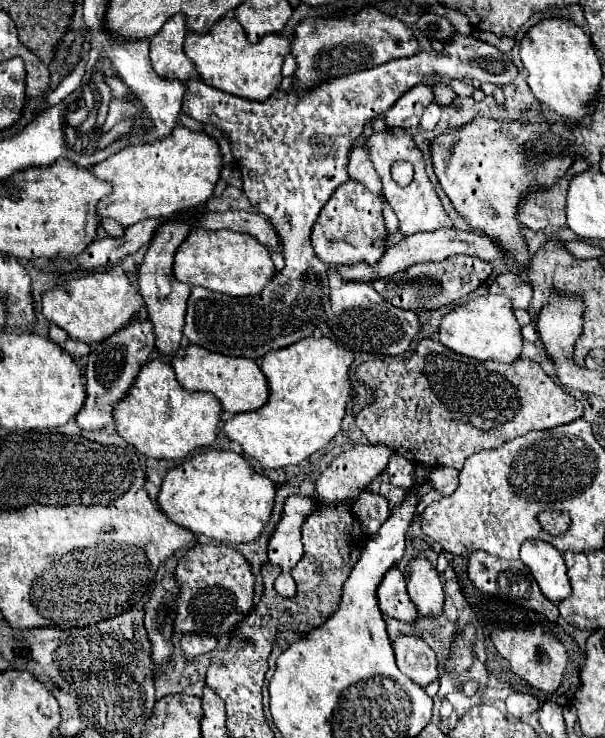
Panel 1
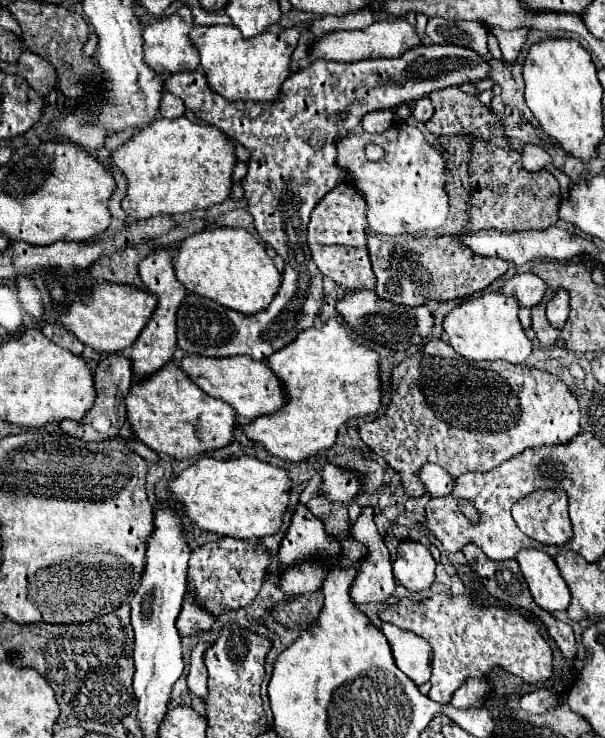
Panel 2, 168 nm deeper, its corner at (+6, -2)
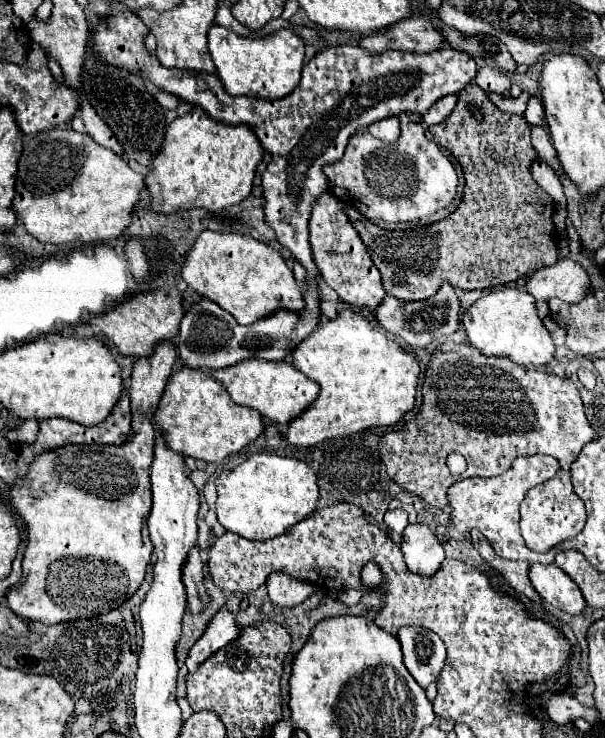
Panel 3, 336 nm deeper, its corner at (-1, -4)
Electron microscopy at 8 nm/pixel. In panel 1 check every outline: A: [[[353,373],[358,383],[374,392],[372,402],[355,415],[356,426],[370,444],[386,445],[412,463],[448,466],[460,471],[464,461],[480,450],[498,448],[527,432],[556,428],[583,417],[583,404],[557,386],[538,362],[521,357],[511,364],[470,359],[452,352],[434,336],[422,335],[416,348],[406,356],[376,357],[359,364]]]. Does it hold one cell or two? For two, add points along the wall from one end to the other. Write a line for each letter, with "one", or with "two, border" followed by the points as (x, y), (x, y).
A: one

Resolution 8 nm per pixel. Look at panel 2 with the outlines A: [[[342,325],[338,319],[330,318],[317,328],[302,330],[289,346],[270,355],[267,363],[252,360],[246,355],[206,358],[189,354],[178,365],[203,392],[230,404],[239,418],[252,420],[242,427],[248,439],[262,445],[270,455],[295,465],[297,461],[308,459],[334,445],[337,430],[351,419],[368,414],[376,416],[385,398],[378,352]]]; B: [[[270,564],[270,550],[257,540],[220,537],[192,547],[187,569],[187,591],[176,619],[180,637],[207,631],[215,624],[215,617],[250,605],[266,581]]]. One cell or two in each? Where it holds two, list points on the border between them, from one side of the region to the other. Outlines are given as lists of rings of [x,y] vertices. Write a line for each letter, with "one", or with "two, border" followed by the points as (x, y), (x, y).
A: two, border (267, 363), (282, 382), (288, 401), (278, 411), (260, 415), (252, 421)
B: two, border (187, 587), (190, 586), (193, 589), (195, 600), (214, 617)

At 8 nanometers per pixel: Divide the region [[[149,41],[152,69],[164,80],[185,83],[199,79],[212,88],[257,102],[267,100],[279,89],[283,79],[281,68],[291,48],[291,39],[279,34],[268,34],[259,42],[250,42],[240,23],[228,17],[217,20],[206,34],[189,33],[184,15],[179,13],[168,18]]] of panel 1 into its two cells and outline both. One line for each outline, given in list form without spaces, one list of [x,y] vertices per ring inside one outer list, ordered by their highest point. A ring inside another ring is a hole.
[[[178,13],[168,18],[159,32],[157,32],[152,39],[149,39],[149,58],[152,63],[152,69],[155,70],[156,75],[161,76],[164,80],[180,80],[185,83],[189,80],[199,79],[194,65],[191,60],[186,57],[183,50],[187,33],[184,15]]]
[[[222,17],[206,34],[187,33],[183,44],[186,57],[191,60],[199,80],[212,88],[223,90],[239,98],[263,102],[279,89],[281,68],[290,52],[291,39],[268,34],[259,42],[250,42],[244,29],[234,18]]]

